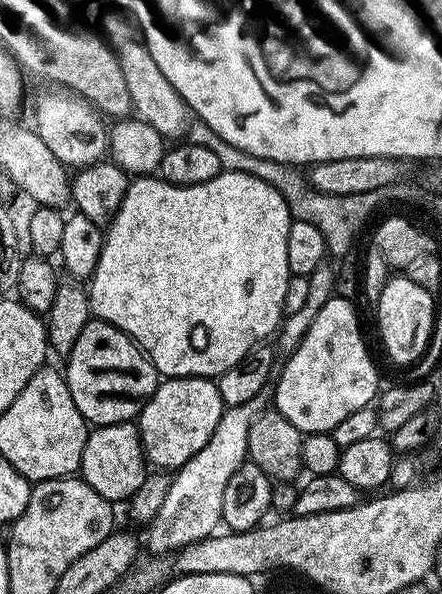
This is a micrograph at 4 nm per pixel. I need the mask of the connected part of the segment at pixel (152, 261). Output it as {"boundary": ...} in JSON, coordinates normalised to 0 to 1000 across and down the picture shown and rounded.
{"boundary":[[[507,290],[500,296],[473,295],[466,306],[439,313],[394,313],[346,295],[326,293],[301,301],[265,345],[240,389],[226,433],[195,478],[199,515],[206,530],[219,539],[238,539],[267,556],[276,556],[296,572],[317,581],[319,593],[342,606],[355,628],[371,636],[403,633],[457,633],[493,636],[520,616],[538,616],[568,586],[604,574],[606,564],[622,561],[645,530],[643,503],[656,470],[647,441],[647,394],[656,389],[656,365],[647,340],[633,320],[618,316],[586,300],[554,290]]]}

